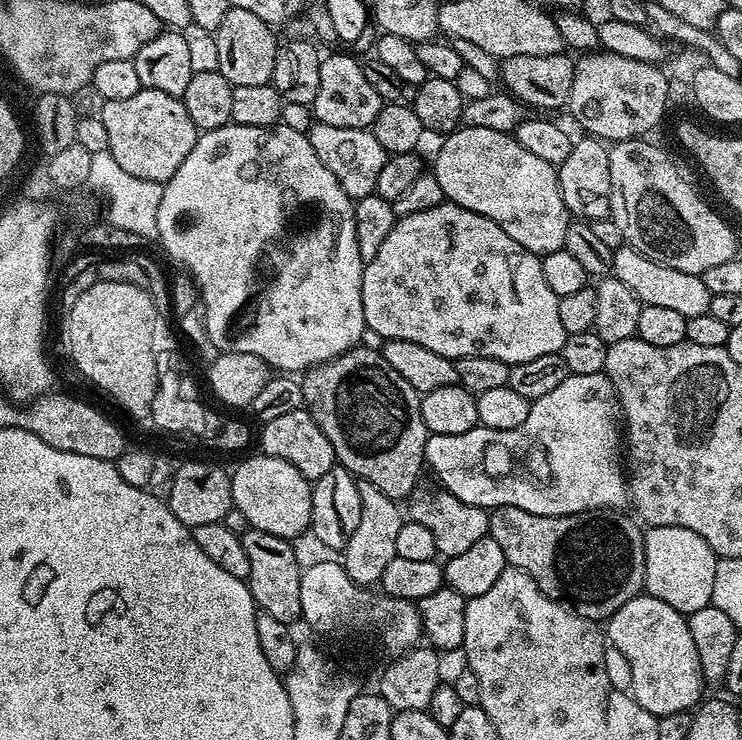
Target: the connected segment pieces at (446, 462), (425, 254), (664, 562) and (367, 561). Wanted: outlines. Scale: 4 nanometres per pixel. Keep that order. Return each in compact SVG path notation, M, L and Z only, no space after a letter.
M604 372L598 374L569 374L562 382L562 386L554 386L550 394L542 394L542 398L532 401L530 414L526 414L526 422L514 430L490 430L479 426L466 430L466 434L438 434L429 435L424 447L425 465L437 476L439 487L445 488L454 498L466 502L470 506L478 506L485 510L501 508L502 506L514 506L518 510L530 510L530 514L542 514L543 516L565 516L566 514L578 514L579 512L595 512L597 510L620 510L629 503L628 481L625 469L622 467L622 411L620 399L616 396L614 386L610 378Z
M445 202L434 206L434 210L422 210L422 214L410 214L397 219L390 234L378 249L378 254L369 264L364 265L362 274L362 310L364 323L369 333L377 332L381 341L401 340L402 342L418 342L418 346L426 346L426 350L434 350L434 354L442 354L451 360L463 356L481 356L482 358L498 358L508 365L531 362L533 358L542 358L542 354L554 354L564 349L564 340L569 336L562 330L562 322L558 315L560 297L550 290L542 274L541 257L530 250L524 249L506 234L502 227L483 217L482 214L472 213L470 209L462 209L456 204Z
M658 526L649 527L644 532L644 592L666 602L666 606L674 606L674 610L687 614L711 605L717 563L716 552L710 550L707 542L694 534L694 530L686 530L682 526Z
M365 480L356 481L361 499L361 517L354 532L347 536L347 544L342 551L342 563L348 577L358 586L379 585L383 570L395 558L394 545L398 539L398 530L405 522L402 508L397 501L391 500L378 486Z

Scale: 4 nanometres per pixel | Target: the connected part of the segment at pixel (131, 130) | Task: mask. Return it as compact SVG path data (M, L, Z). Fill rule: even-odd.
M141 87L138 94L133 94L131 98L126 98L122 102L105 100L99 118L103 126L106 126L109 139L107 152L112 155L114 162L118 162L122 170L134 174L134 178L146 178L159 184L167 182L174 174L174 170L182 166L198 135L198 129L194 126L194 122L190 122L190 114L186 114L186 106L181 97L172 97L161 90L146 87Z

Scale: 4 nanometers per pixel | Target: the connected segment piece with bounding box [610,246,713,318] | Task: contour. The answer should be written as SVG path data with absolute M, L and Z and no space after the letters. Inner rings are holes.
M627 246L613 251L610 272L618 282L622 282L622 286L627 286L640 299L641 305L673 308L677 314L688 318L698 318L698 314L706 314L713 298L700 276L674 270L674 266L662 266L662 262L654 262Z

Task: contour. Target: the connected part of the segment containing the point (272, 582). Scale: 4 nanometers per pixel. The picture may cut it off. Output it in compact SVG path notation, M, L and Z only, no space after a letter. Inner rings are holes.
M249 527L248 531L241 535L240 541L246 550L246 558L250 558L250 574L246 583L252 591L252 601L257 609L278 618L278 622L295 625L295 620L301 619L302 563L300 564L299 558L296 557L293 545L280 536L266 534L254 527Z

